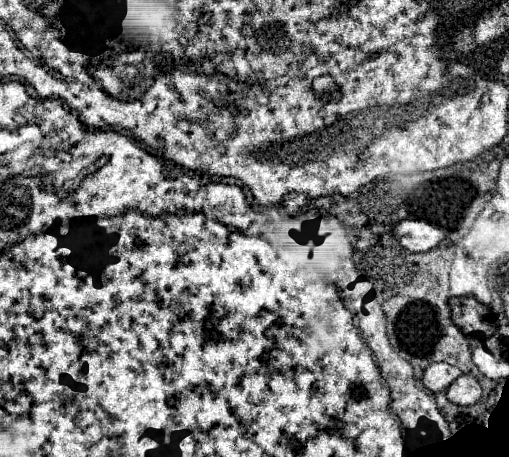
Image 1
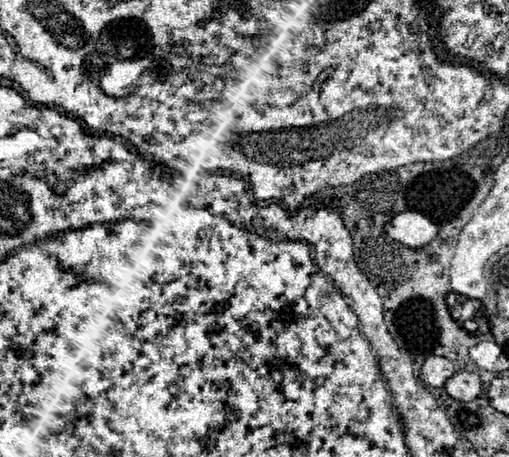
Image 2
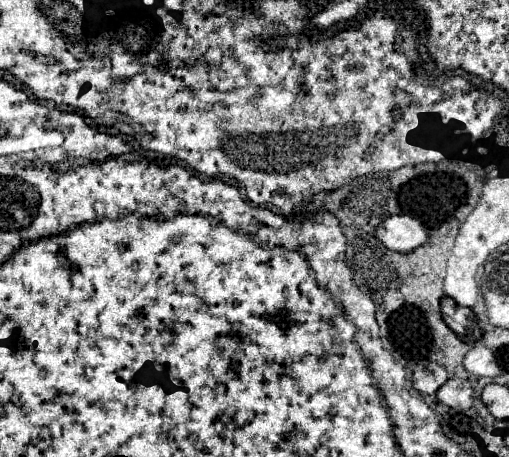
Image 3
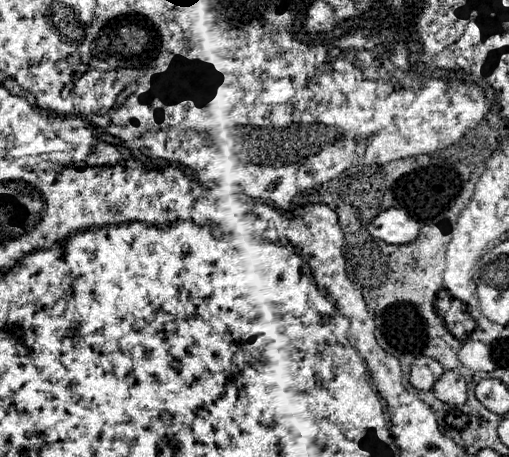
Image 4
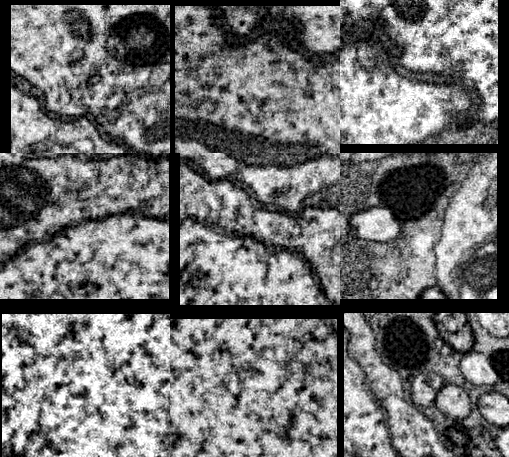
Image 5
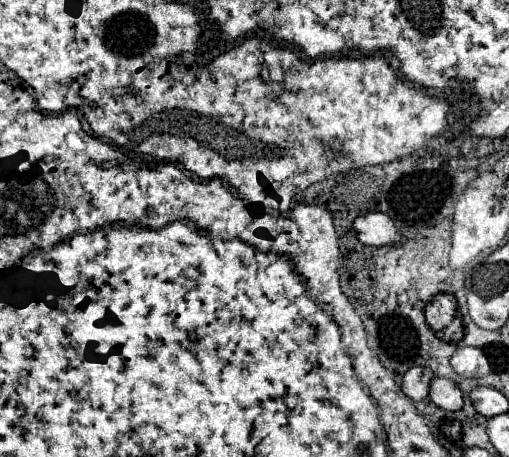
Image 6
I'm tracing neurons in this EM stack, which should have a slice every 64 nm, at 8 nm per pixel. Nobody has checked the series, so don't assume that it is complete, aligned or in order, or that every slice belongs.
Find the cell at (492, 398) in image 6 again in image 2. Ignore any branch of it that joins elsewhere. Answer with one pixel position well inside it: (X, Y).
(505, 396)

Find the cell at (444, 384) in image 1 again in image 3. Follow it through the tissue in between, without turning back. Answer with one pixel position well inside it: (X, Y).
(429, 377)

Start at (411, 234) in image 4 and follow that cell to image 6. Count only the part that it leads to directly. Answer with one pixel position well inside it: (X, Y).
(379, 229)

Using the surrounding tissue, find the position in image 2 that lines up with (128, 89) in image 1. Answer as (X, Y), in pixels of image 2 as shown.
(125, 94)

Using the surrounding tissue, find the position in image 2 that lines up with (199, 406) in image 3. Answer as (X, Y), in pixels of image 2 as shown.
(202, 401)

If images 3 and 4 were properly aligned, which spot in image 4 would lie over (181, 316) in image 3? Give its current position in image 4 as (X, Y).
(182, 322)

